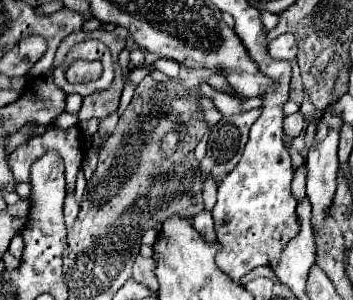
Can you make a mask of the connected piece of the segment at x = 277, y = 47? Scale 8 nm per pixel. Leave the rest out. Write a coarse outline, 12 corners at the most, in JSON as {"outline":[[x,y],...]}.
{"outline":[[282,34],[268,44],[276,60],[294,60],[298,54],[296,38]]}

